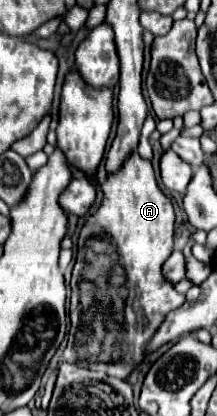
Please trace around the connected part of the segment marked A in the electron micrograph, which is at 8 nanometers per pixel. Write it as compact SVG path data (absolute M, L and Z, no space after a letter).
M134 152L122 170L108 176L102 184L104 200L80 230L78 256L72 270L72 298L70 298L70 336L64 350L64 360L78 366L104 372L126 380L146 356L146 346L160 328L166 314L184 304L184 294L174 290L174 284L164 278L162 264L174 250L174 208L170 198L158 188L152 164Z

